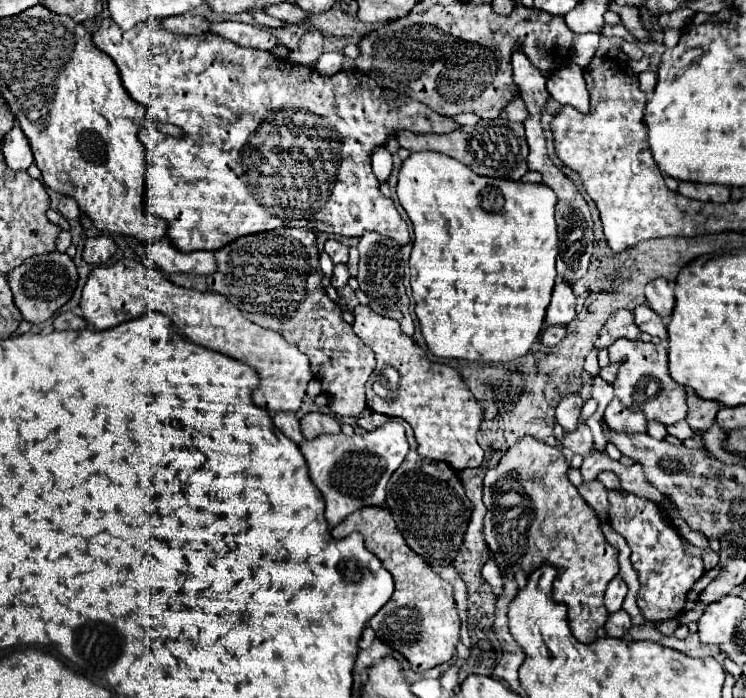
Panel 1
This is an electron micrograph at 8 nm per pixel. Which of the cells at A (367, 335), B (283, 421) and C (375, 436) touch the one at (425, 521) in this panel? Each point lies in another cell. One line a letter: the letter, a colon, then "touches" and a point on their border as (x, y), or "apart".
A: touches (416, 440)
B: apart
C: touches (405, 455)

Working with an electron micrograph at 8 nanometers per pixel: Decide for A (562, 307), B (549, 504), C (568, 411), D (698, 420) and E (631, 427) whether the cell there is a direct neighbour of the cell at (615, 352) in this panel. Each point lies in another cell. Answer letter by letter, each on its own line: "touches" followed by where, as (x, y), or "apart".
A: apart
B: apart
C: apart
D: touches (686, 404)
E: touches (631, 409)

